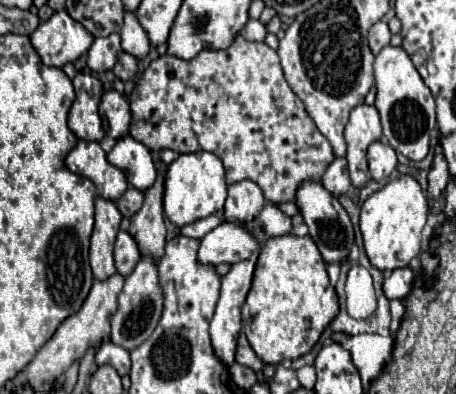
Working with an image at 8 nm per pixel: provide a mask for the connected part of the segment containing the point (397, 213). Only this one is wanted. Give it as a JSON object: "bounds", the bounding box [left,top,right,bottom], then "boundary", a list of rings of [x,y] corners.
{"bounds":[361,174,427,272],"boundary":[[[401,174],[397,180],[389,180],[379,192],[371,194],[361,206],[361,236],[371,264],[381,272],[409,266],[409,262],[421,252],[427,214],[427,196],[419,182],[409,174]]]}

